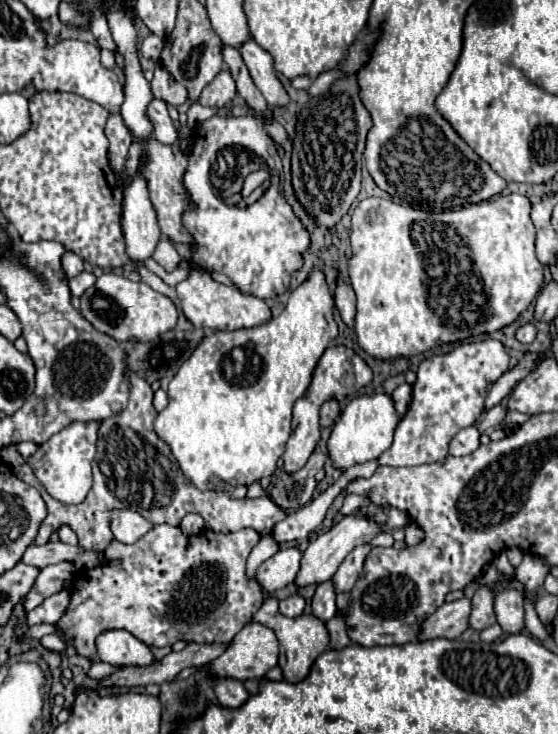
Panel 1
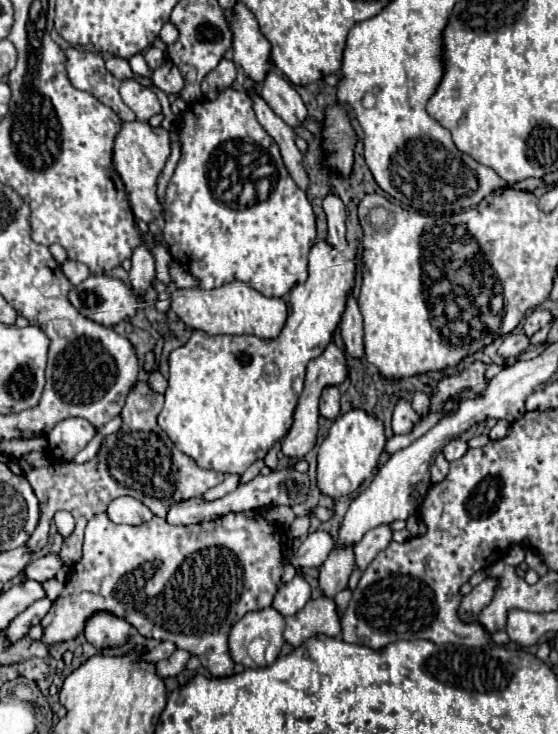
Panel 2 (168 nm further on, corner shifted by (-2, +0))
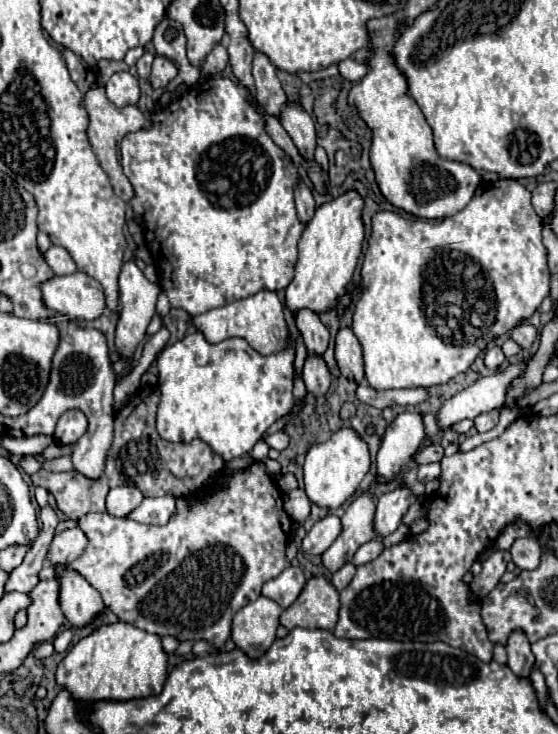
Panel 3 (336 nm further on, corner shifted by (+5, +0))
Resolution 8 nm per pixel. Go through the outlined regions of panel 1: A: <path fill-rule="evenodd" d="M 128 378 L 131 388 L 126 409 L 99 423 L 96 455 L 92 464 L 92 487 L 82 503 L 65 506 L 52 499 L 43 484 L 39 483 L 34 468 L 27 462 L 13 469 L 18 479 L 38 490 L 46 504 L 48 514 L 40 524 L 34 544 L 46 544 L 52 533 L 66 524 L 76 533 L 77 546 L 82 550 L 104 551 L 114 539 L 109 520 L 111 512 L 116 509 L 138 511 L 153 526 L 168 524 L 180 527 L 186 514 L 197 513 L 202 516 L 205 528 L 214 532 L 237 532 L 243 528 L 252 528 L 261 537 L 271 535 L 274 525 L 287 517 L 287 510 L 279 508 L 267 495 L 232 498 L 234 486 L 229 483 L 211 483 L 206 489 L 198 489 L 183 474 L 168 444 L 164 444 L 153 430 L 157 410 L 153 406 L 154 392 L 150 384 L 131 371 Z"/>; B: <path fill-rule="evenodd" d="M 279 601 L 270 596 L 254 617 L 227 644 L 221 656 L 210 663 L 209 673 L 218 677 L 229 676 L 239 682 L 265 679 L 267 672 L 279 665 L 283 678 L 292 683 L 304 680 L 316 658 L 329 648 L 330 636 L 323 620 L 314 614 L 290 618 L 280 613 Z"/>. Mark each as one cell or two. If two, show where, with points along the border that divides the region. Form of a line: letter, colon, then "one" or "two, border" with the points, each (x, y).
A: one
B: two, border (251, 621), (263, 623), (275, 634), (278, 641), (279, 664)

